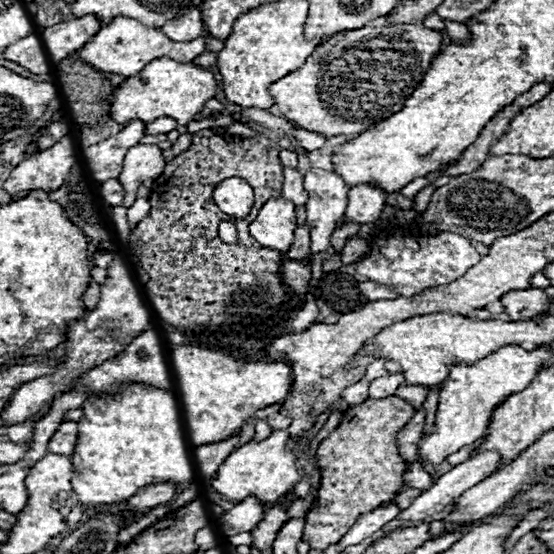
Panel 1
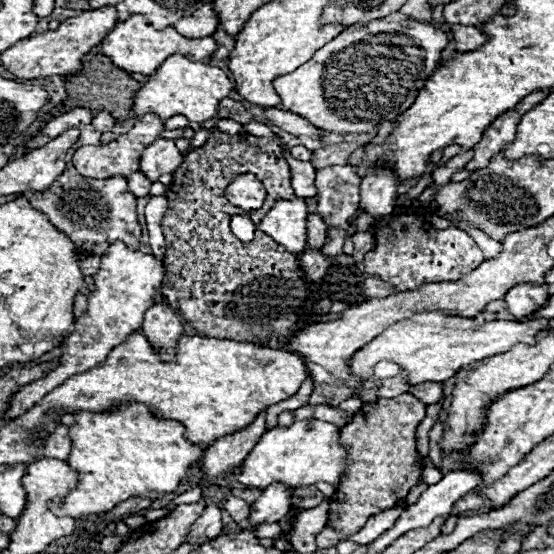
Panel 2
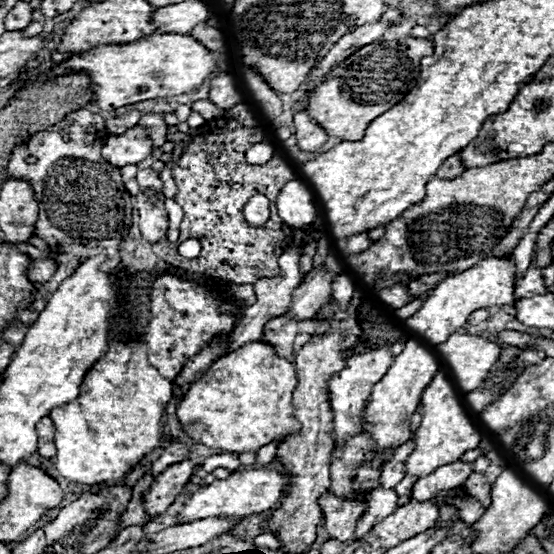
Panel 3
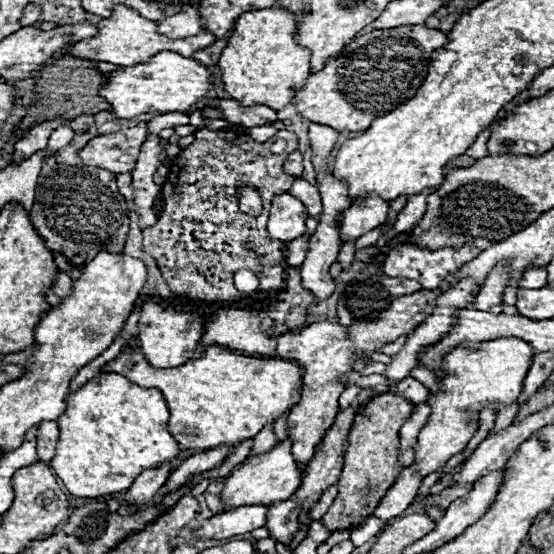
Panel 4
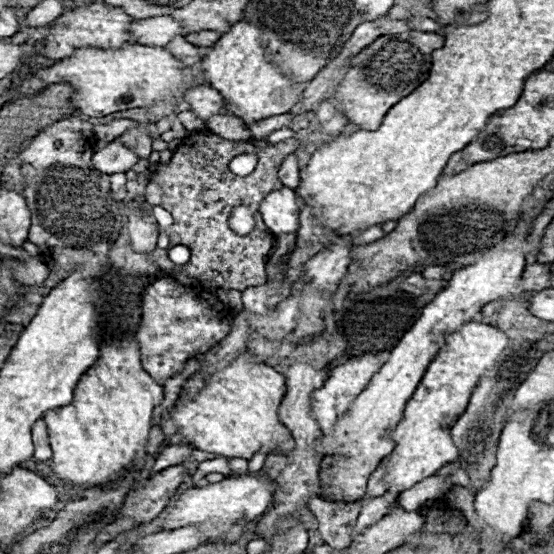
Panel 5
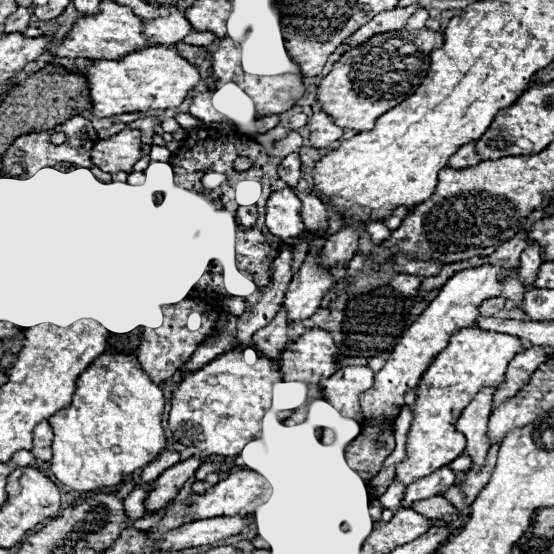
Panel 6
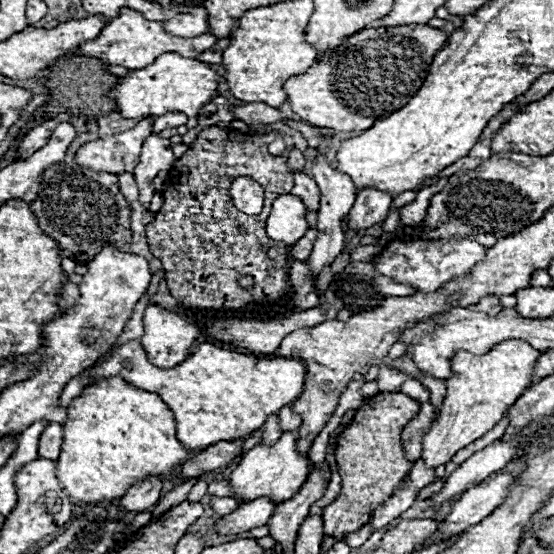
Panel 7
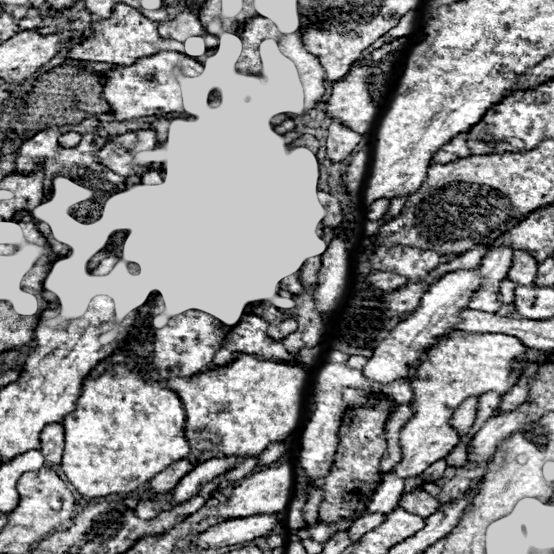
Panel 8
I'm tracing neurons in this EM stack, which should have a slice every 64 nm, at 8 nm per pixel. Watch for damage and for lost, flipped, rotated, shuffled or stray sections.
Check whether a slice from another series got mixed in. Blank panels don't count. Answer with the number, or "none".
none

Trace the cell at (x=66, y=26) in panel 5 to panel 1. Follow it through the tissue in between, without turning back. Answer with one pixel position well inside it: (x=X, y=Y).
(x=124, y=48)

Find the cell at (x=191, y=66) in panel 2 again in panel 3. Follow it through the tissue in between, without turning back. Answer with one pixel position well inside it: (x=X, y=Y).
(x=162, y=66)

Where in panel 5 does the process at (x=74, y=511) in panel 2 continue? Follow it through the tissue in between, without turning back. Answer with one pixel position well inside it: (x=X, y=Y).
(x=95, y=438)

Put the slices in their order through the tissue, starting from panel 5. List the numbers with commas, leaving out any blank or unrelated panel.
5, 3, 6, 8, 4, 7, 1, 2

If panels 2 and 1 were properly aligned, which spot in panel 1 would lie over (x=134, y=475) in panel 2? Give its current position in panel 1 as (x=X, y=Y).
(x=149, y=470)

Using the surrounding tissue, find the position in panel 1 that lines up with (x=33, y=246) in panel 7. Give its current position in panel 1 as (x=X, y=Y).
(x=52, y=239)

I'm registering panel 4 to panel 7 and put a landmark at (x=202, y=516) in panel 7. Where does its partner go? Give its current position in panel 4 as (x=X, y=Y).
(x=202, y=516)

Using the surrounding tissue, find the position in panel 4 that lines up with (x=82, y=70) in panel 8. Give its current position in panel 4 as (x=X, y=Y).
(x=74, y=68)

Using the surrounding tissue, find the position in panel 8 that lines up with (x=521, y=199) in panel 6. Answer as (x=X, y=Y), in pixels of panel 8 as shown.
(x=510, y=196)

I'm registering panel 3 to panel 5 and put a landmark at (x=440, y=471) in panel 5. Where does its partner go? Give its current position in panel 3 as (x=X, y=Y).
(x=457, y=459)

